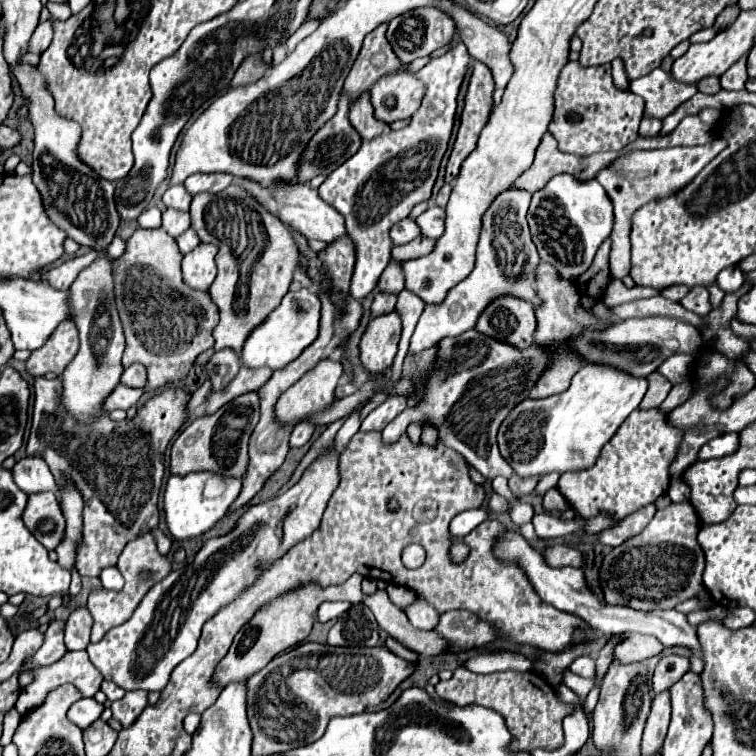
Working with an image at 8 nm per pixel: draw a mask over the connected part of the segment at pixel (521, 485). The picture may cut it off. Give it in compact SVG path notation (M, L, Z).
M513 474L513 476L509 478L509 488L511 488L519 498L523 498L523 496L527 496L527 494L531 494L531 492L535 490L537 482L539 482L539 478L517 478L517 474Z

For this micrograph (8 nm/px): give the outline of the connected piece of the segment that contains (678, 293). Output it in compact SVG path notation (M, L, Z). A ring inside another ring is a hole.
M669 286L669 288L661 290L661 296L669 298L671 302L679 302L687 292L689 292L689 288L687 288L687 286Z

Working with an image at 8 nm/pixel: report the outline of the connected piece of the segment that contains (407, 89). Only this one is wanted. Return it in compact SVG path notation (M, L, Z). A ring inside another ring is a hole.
M401 70L397 74L385 74L371 88L371 104L375 116L387 124L409 118L423 100L425 84L415 78L413 72Z

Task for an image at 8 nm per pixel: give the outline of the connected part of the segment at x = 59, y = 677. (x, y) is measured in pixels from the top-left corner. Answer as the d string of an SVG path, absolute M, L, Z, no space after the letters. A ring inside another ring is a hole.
M85 650L65 652L65 656L59 662L45 666L45 668L37 668L37 670L33 670L33 674L35 674L35 682L23 690L23 695L19 695L15 704L15 708L21 716L27 714L29 710L33 710L35 706L39 706L45 700L45 696L49 694L49 690L53 690L61 684L69 682L69 684L77 686L83 696L93 698L103 682L101 672L95 670L95 666L91 664Z

